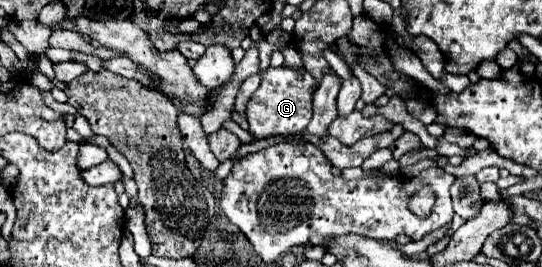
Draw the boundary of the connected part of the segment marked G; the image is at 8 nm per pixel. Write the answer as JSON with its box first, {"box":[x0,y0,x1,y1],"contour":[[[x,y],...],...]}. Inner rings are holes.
{"box":[246,66,316,138],"contour":[[[288,66],[268,68],[260,74],[262,82],[258,90],[246,104],[246,116],[250,130],[256,138],[268,138],[274,134],[294,134],[306,130],[312,118],[312,94],[316,90],[316,80],[306,70],[292,70]]]}

